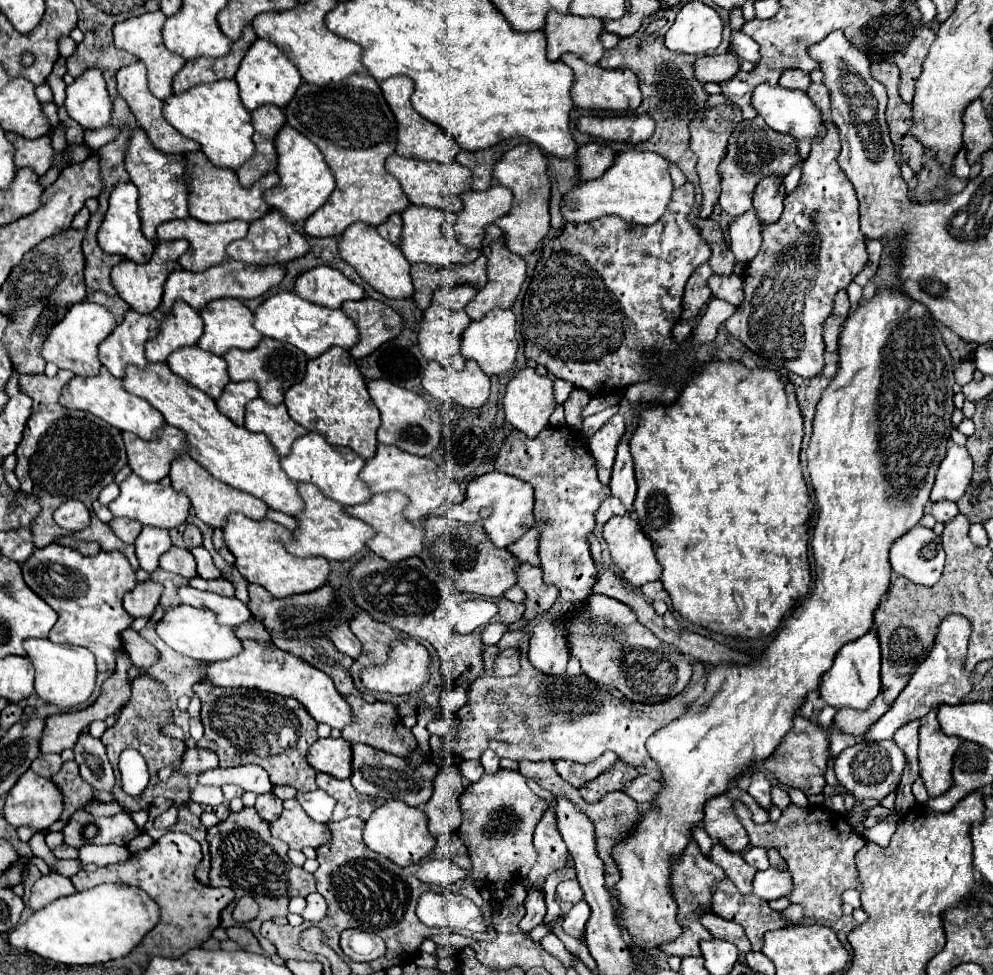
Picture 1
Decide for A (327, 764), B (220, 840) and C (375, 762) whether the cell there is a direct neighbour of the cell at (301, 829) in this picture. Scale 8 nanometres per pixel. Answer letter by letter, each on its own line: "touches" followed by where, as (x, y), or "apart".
A: apart
B: touches (277, 838)
C: apart

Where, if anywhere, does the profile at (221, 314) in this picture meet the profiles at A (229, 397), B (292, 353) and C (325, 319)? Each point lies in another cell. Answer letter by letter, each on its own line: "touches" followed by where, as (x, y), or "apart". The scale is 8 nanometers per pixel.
A: apart
B: touches (243, 349)
C: touches (253, 325)

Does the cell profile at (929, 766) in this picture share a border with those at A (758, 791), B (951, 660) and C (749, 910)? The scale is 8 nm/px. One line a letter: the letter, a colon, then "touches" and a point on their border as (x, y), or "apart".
A: apart
B: touches (927, 713)
C: apart

